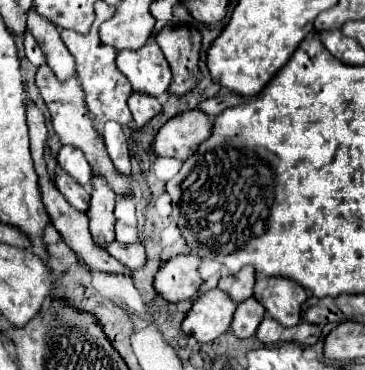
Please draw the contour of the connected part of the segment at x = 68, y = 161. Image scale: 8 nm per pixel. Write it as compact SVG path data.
M63 145L57 153L57 163L61 165L63 171L67 171L79 185L89 183L91 179L91 167L83 155L81 149L77 147L67 147Z

